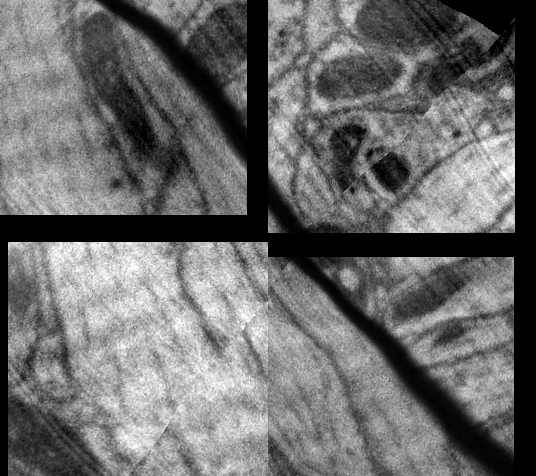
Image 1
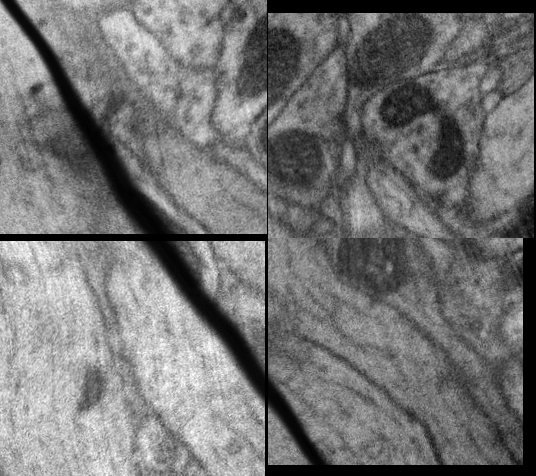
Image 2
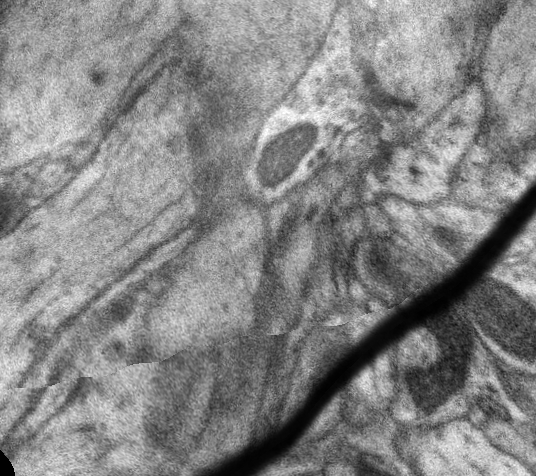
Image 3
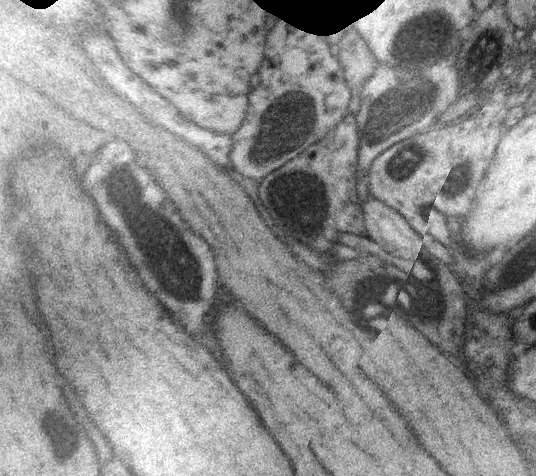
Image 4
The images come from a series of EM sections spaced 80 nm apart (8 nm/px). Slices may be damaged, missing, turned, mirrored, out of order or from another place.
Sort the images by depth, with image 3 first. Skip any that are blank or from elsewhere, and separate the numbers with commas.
3, 2, 4, 1

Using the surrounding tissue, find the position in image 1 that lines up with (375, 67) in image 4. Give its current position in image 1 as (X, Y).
(345, 23)

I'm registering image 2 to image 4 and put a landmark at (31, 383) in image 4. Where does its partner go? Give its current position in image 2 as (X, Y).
(74, 312)

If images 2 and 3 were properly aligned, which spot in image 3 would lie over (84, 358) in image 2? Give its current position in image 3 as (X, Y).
(125, 53)

